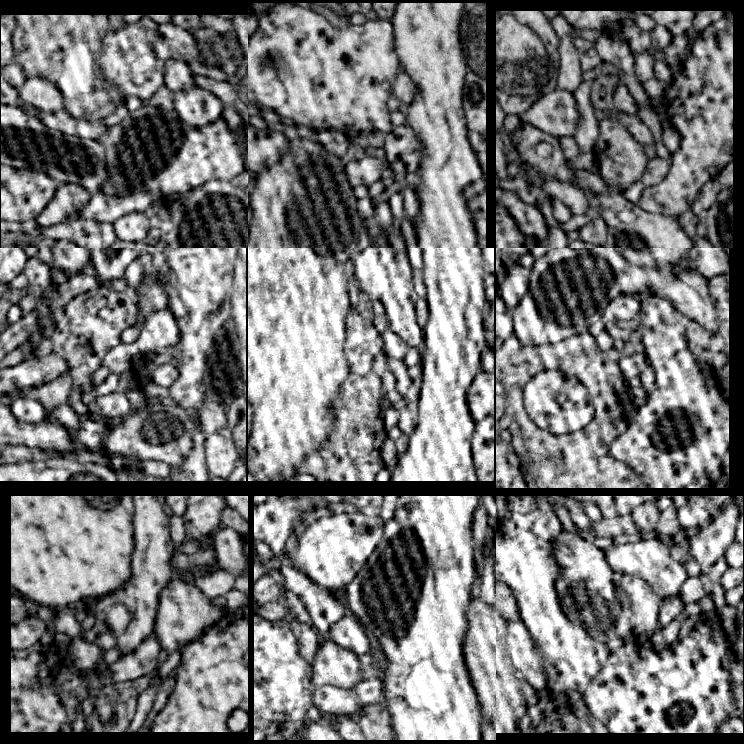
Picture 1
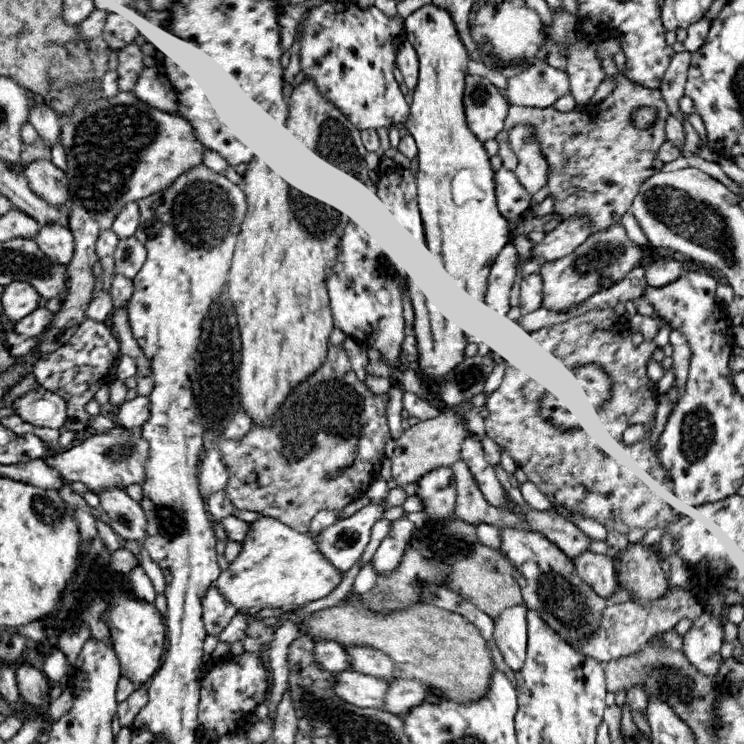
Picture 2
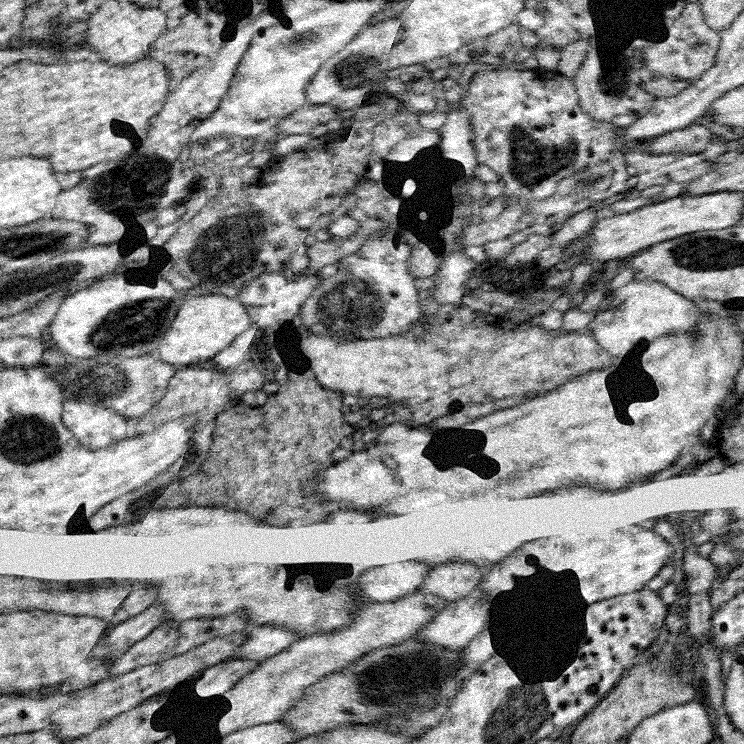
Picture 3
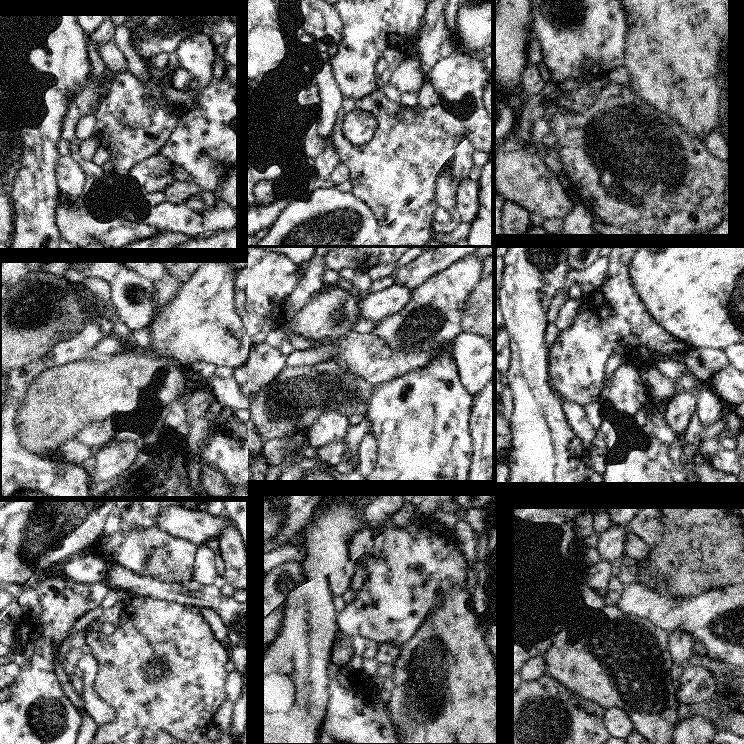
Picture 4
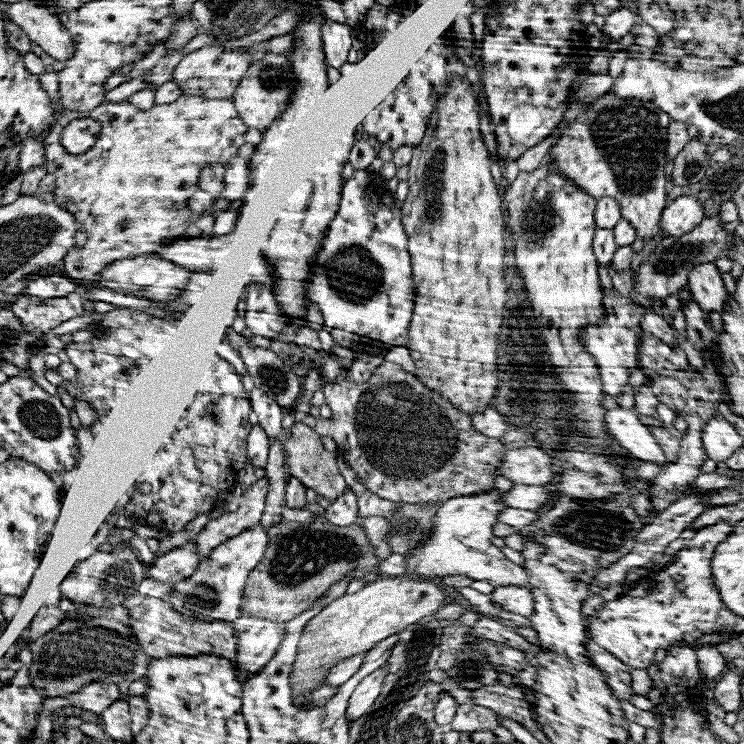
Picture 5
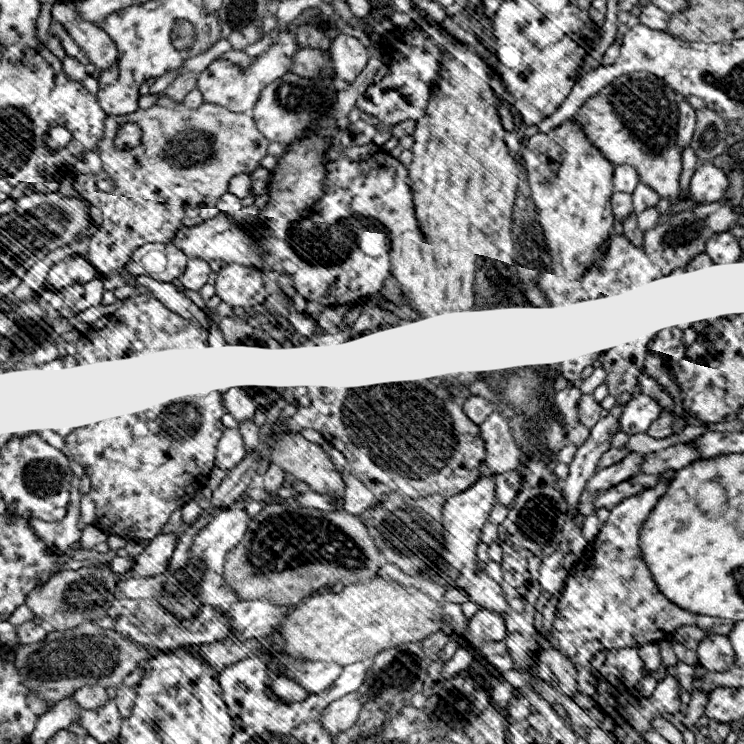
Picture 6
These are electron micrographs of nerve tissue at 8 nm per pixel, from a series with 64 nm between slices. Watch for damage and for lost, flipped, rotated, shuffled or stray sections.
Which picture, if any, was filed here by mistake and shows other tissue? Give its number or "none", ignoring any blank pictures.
3

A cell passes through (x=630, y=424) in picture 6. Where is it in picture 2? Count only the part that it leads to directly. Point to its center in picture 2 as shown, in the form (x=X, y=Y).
(x=40, y=407)

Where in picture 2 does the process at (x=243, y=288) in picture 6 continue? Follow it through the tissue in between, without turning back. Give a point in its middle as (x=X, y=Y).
(x=503, y=277)

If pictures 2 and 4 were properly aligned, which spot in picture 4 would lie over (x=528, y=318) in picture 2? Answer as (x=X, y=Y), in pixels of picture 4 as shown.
(x=207, y=591)

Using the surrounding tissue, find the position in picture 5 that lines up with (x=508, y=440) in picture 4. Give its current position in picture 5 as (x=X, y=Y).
(x=531, y=671)

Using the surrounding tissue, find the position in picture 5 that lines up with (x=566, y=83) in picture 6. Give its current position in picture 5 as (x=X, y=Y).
(x=555, y=108)

